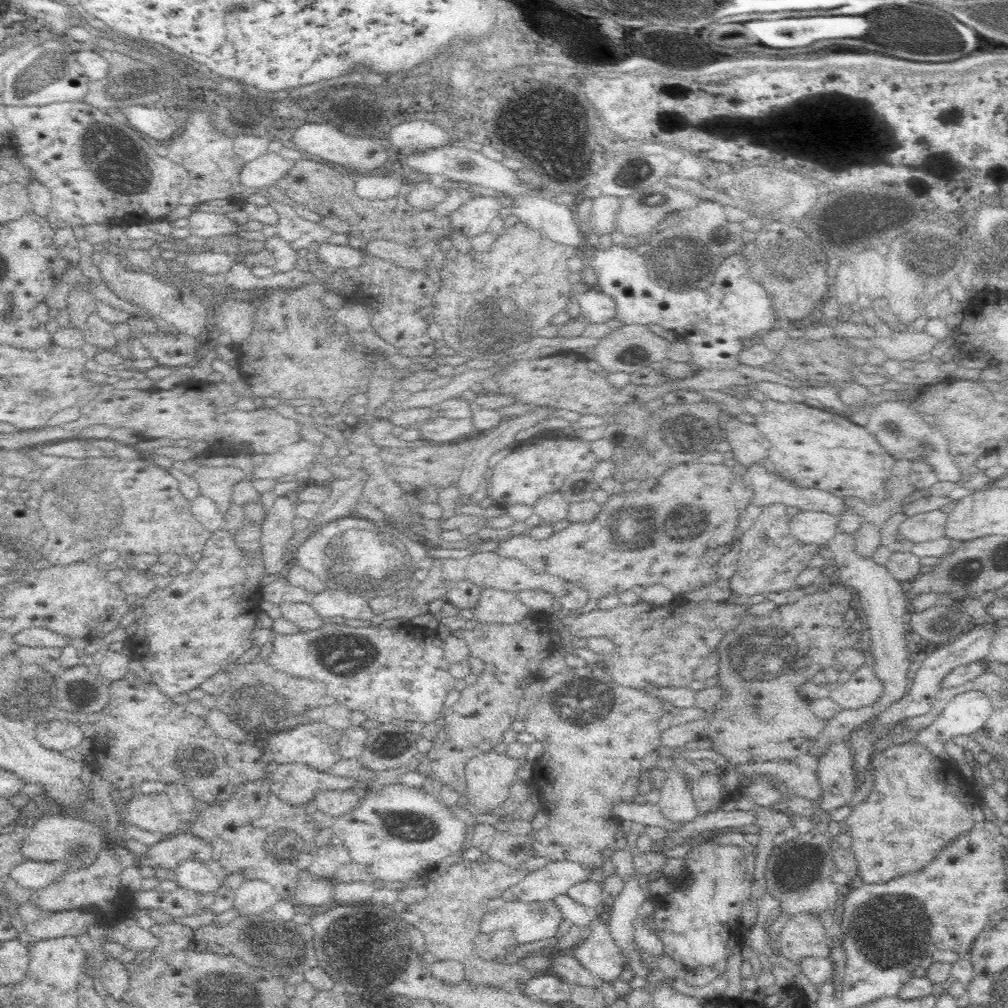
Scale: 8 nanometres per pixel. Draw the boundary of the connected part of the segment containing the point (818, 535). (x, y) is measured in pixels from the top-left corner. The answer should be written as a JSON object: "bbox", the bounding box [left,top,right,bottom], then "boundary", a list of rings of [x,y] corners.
{"bbox":[790,512,838,546],"boundary":[[[800,512],[790,519],[790,535],[805,544],[824,546],[834,538],[838,522],[826,512]]]}

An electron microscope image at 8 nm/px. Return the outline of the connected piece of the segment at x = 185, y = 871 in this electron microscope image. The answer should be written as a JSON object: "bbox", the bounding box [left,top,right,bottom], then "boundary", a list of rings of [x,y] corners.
{"bbox":[174,860,222,894],"boundary":[[[196,860],[182,862],[174,871],[174,882],[181,889],[198,894],[215,894],[222,886],[206,863]]]}

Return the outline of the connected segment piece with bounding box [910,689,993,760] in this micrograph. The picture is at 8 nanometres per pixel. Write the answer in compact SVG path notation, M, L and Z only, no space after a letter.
M976 689L961 691L946 703L946 706L936 719L928 727L920 730L916 738L910 742L920 744L932 755L942 760L947 760L948 756L945 753L944 744L958 735L972 736L975 731L982 729L986 725L992 713L993 705L984 691Z

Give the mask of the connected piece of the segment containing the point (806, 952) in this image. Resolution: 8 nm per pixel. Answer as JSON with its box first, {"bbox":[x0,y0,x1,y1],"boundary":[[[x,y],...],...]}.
{"bbox":[777,913,831,964],"boundary":[[[814,913],[794,915],[777,934],[781,955],[797,964],[808,957],[826,958],[831,950],[826,940],[826,929]]]}

